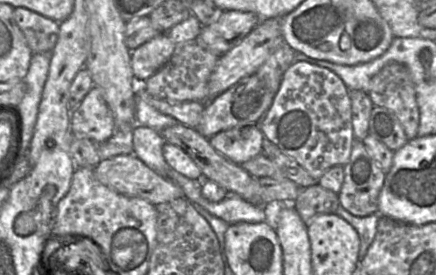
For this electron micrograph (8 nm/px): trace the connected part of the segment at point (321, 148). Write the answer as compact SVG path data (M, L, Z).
M294 61L286 70L271 106L259 121L266 139L318 181L333 166L344 166L354 142L349 90L326 68Z

